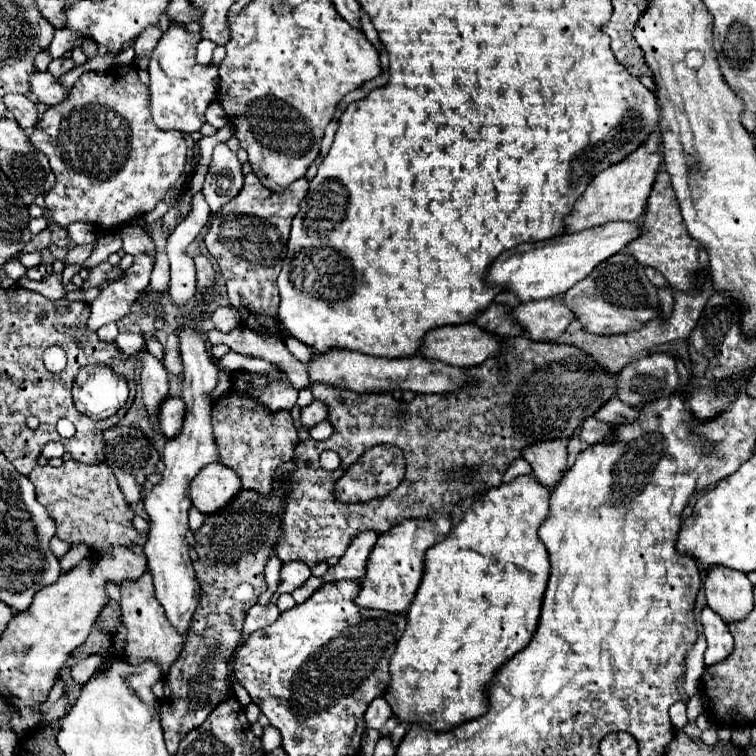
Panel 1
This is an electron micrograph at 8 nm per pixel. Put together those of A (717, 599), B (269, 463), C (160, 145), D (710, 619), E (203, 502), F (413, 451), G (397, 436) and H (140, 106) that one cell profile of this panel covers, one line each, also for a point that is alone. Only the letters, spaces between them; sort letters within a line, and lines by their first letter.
A
B
C H
D
E
F G

